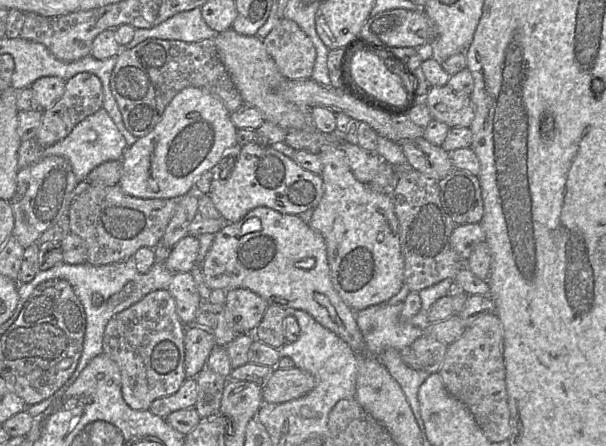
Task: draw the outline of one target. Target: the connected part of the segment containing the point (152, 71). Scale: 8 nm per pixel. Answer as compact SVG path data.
M146 39L131 49L121 49L110 77L110 89L122 115L124 126L136 138L143 137L152 131L166 106L177 93L186 87L198 87L207 90L213 96L219 98L230 113L244 104L239 91L220 60L214 39L204 39L198 42Z

